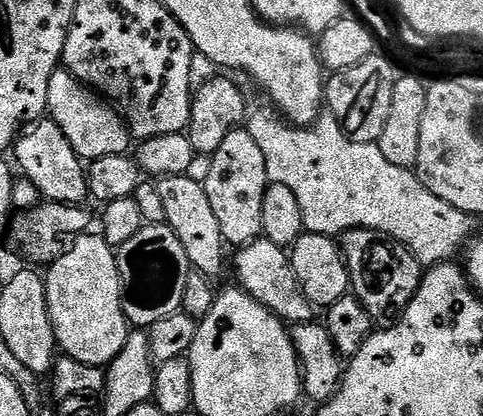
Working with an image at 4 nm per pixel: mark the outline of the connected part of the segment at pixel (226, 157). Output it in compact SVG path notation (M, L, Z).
M237 128L230 132L230 136L226 136L226 140L222 142L222 148L218 148L218 152L210 155L210 162L212 162L212 167L209 168L208 175L203 176L202 183L206 195L209 197L210 205L214 208L215 217L218 219L225 243L232 248L249 246L264 232L260 219L262 200L270 185L266 172L266 156L262 156L262 148L258 148L258 143L254 141L254 136L250 136L248 129Z

